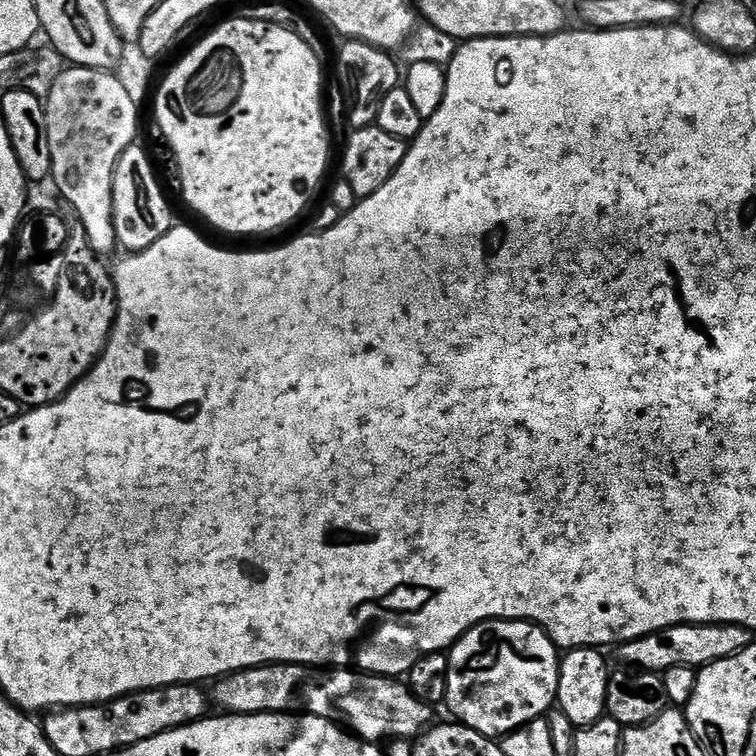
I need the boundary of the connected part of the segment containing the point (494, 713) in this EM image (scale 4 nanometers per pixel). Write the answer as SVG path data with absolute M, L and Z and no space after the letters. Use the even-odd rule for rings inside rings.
M483 620L480 624L475 624L462 639L457 640L447 653L448 657L448 698L446 708L453 712L455 719L464 724L467 728L478 730L478 734L491 736L493 738L503 738L509 732L518 730L524 724L529 724L531 720L539 720L545 714L552 711L556 704L556 695L558 694L558 678L560 677L561 653L543 628L537 624L532 624L528 620Z

